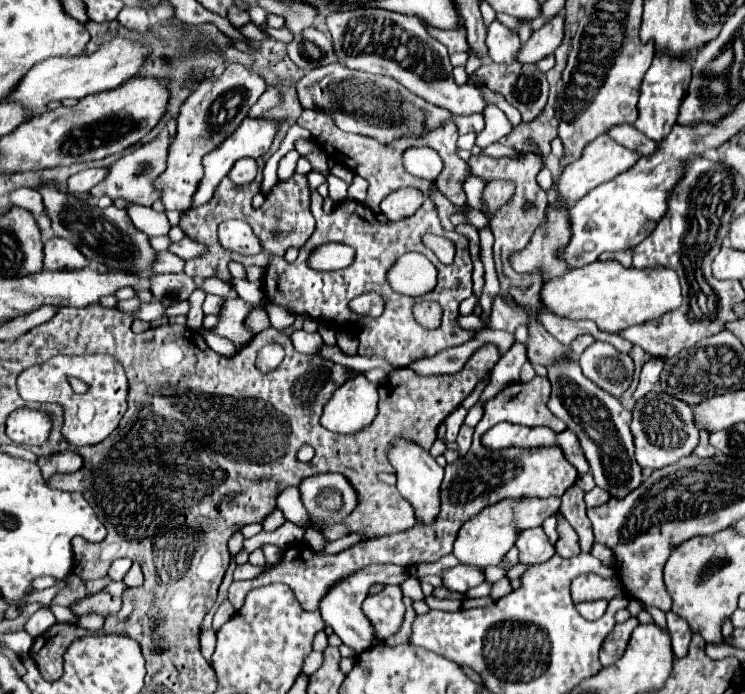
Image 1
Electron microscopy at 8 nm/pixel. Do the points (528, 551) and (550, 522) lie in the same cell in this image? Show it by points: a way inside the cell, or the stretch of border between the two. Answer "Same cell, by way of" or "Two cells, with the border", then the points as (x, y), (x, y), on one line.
Two cells, with the border (541, 527), (543, 528), (544, 532), (546, 532), (552, 546), (554, 546)

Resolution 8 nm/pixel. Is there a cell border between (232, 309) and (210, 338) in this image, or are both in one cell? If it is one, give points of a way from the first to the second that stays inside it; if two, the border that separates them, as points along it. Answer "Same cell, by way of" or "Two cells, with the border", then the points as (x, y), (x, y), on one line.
Two cells, with the border (209, 331), (218, 334), (223, 338), (229, 339), (237, 349)

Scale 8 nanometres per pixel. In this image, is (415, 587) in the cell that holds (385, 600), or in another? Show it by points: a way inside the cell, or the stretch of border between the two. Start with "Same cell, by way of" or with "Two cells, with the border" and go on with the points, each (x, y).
Two cells, with the border (399, 585), (399, 588), (401, 588), (401, 592), (404, 597)

